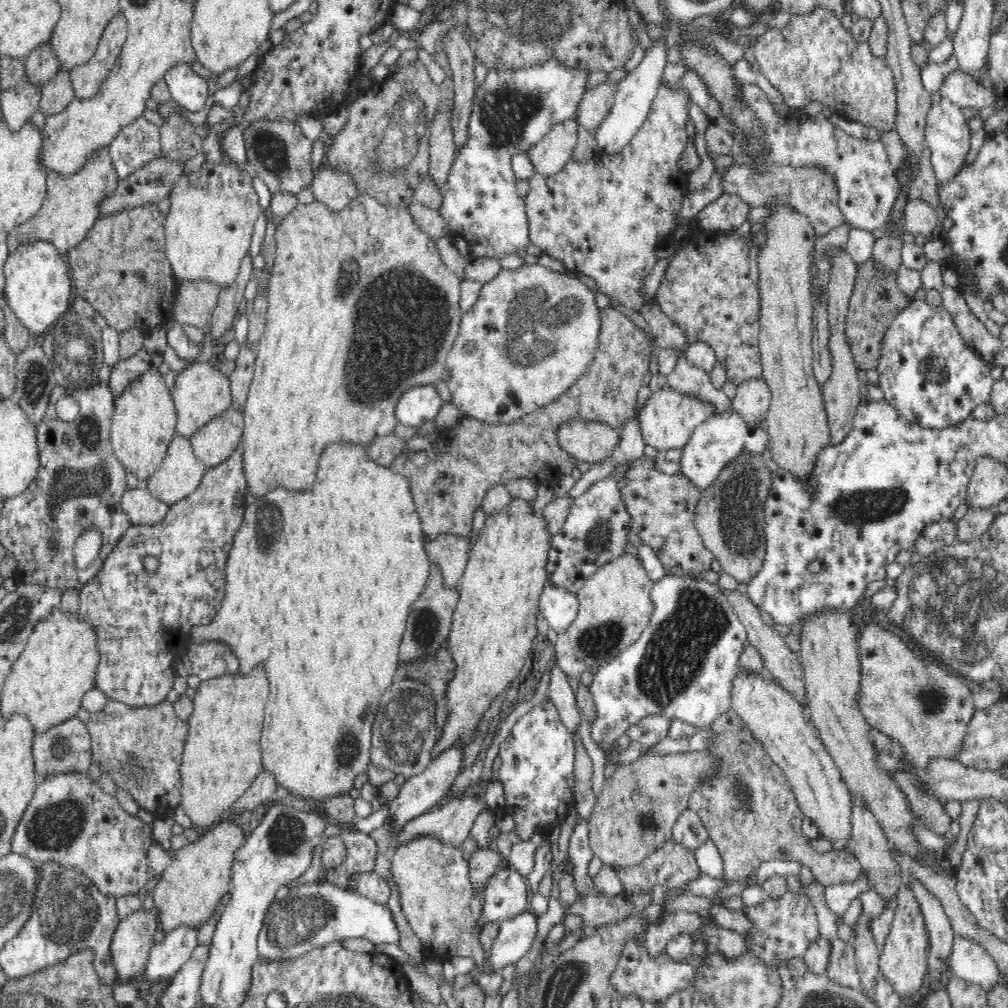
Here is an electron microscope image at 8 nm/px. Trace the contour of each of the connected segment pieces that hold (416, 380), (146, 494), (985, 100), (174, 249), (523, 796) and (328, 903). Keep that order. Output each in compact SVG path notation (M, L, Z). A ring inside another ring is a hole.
M359 195L340 211L332 210L326 203L317 201L298 203L277 226L275 241L275 259L267 291L265 329L254 351L254 378L242 412L244 428L240 443L244 449L244 475L247 478L247 491L256 499L260 499L265 491L272 490L280 482L284 482L284 486L292 486L292 490L306 490L308 486L312 486L320 456L330 442L349 440L352 443L370 444L374 439L393 433L399 423L395 409L400 395L413 386L433 384L441 378L449 350L459 331L462 314L459 307L461 279L444 264L434 238L416 225L415 217L407 204L392 206L381 203L371 195Z
M145 485L127 487L120 503L131 524L139 523L144 526L160 522L169 509L169 504L154 498Z
M960 70L950 73L939 90L943 97L949 98L956 106L975 110L994 106L996 99L1000 97L994 88L984 87L978 82L978 78Z
M202 150L202 156L192 160L194 170L191 170L190 175L181 175L171 190L170 209L163 222L165 253L175 278L182 283L204 279L225 289L236 280L242 259L248 255L254 223L261 215L262 208L250 172L230 164L224 166L222 151L218 152L218 162L206 161L206 154L208 152Z
M545 700L521 716L511 729L509 736L499 745L500 767L498 776L504 789L504 812L514 816L514 832L520 840L528 842L534 834L550 832L554 824L574 807L574 738L561 721L558 709Z
M332 883L303 884L284 900L273 901L260 931L258 953L262 959L274 963L296 960L300 954L308 954L344 939L366 939L375 947L398 944L400 940L398 927L386 905L362 897L355 891L342 890Z

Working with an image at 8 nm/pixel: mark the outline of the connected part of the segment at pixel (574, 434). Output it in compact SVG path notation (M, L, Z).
M570 420L556 430L556 440L568 454L589 463L602 463L618 447L620 434L608 424Z

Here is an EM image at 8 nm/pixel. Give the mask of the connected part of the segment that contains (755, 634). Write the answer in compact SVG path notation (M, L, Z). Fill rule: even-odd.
M722 589L720 591L726 597L733 611L737 614L739 621L746 627L748 640L760 653L765 671L770 674L774 680L778 681L780 686L783 686L798 703L805 706L806 696L803 669L800 668L800 663L796 660L796 654L786 645L784 638L778 635L778 632L774 628L762 622L760 611L748 600L746 595L742 594L738 589Z

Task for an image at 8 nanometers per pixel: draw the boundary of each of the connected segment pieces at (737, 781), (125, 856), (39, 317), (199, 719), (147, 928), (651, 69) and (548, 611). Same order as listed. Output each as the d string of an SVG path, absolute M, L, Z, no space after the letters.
M732 709L724 712L710 724L710 729L715 732L715 737L706 749L722 756L722 769L714 777L708 778L696 786L696 790L689 796L687 806L698 813L709 838L714 841L714 845L720 851L725 869L725 876L722 879L729 879L731 884L738 882L746 879L752 873L756 873L761 862L780 859L794 860L800 862L802 866L808 866L816 877L815 880L825 887L853 885L859 881L863 869L855 855L848 852L820 853L809 845L809 839L800 830L804 813L797 805L791 784L784 771L774 763L761 742L756 740L752 731L737 713Z
M49 772L39 779L33 797L12 835L9 848L12 853L30 860L44 862L44 859L55 859L56 862L70 865L87 875L100 892L118 898L138 894L142 887L150 886L154 880L148 868L148 850L156 844L152 828L152 824L126 814L112 794L106 794L98 784L92 784L86 772Z
M34 239L21 243L15 251L9 251L9 255L5 258L3 268L5 276L4 294L7 297L10 309L14 311L14 315L28 329L30 338L38 338L40 340L50 330L50 326L68 309L68 302L72 298L72 293L70 293L71 279L68 277L68 271L69 267L64 262L62 253L46 239Z
M257 666L244 675L243 672L220 675L200 681L193 698L193 711L188 717L188 734L185 740L180 767L181 806L197 830L214 825L228 813L232 804L248 790L249 784L263 769L260 754L260 738L264 728L264 708L268 706L269 680L263 666Z
M142 907L118 923L112 938L111 956L119 982L135 981L143 974L150 950L155 946L154 935L158 928L159 918L155 907L152 910L146 910Z
M652 41L652 45L639 66L631 70L617 85L615 101L610 112L593 132L595 142L598 143L596 152L603 152L611 156L620 153L630 144L632 137L638 132L647 117L652 101L656 98L658 87L661 85L663 70L667 64L664 42Z
M547 579L539 598L539 615L542 615L556 634L565 632L577 617L577 595Z

